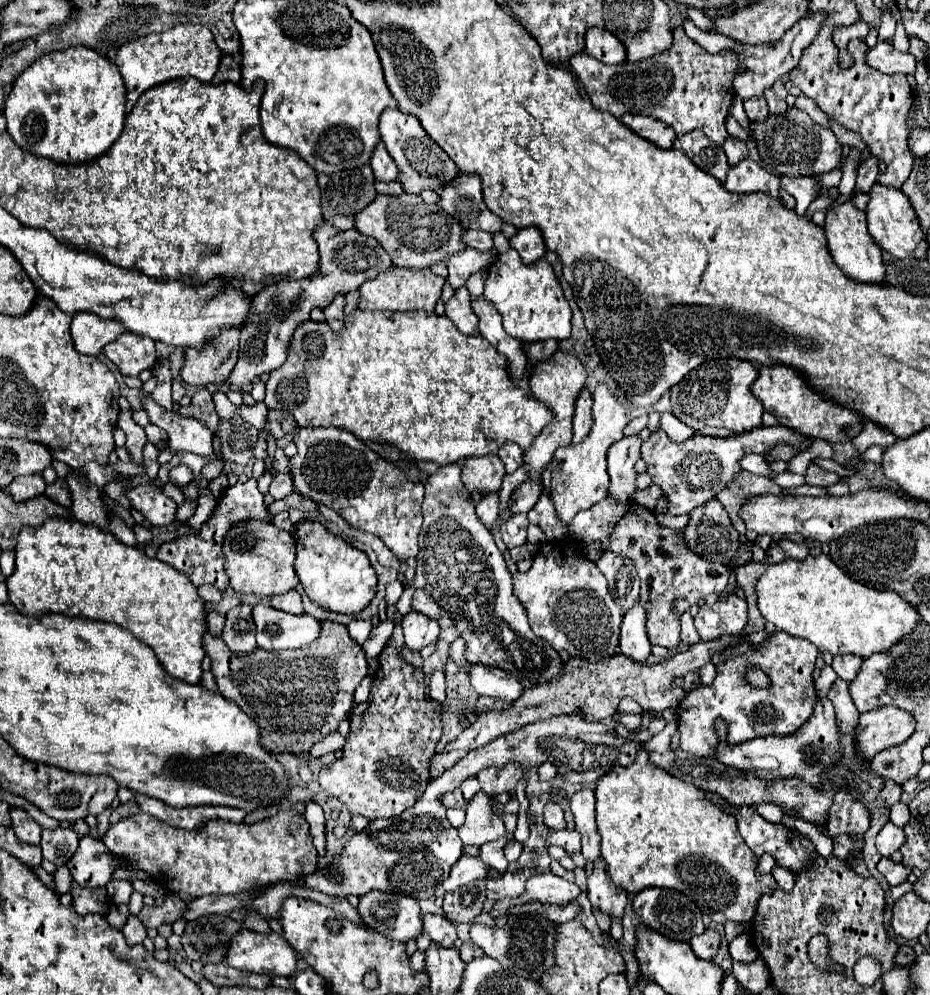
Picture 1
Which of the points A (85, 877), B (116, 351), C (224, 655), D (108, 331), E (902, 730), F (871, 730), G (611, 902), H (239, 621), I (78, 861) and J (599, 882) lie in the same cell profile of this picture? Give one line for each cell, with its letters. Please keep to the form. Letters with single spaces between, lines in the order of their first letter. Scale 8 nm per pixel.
A I
B
C
D
E F
G J
H

